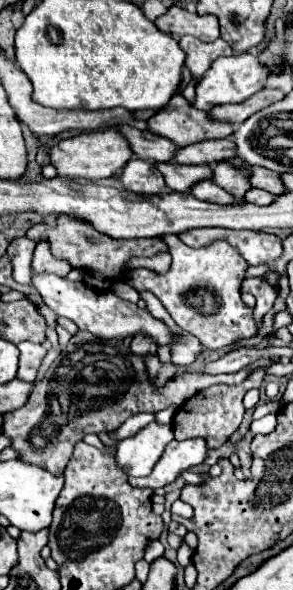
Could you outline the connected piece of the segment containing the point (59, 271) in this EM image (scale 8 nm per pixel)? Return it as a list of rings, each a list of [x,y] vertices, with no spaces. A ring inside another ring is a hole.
[[[41,241],[35,249],[35,255],[33,255],[33,271],[35,273],[55,273],[55,275],[61,275],[65,277],[73,267],[67,265],[67,261],[63,259],[57,259],[51,255],[51,249],[47,245],[47,241]]]

